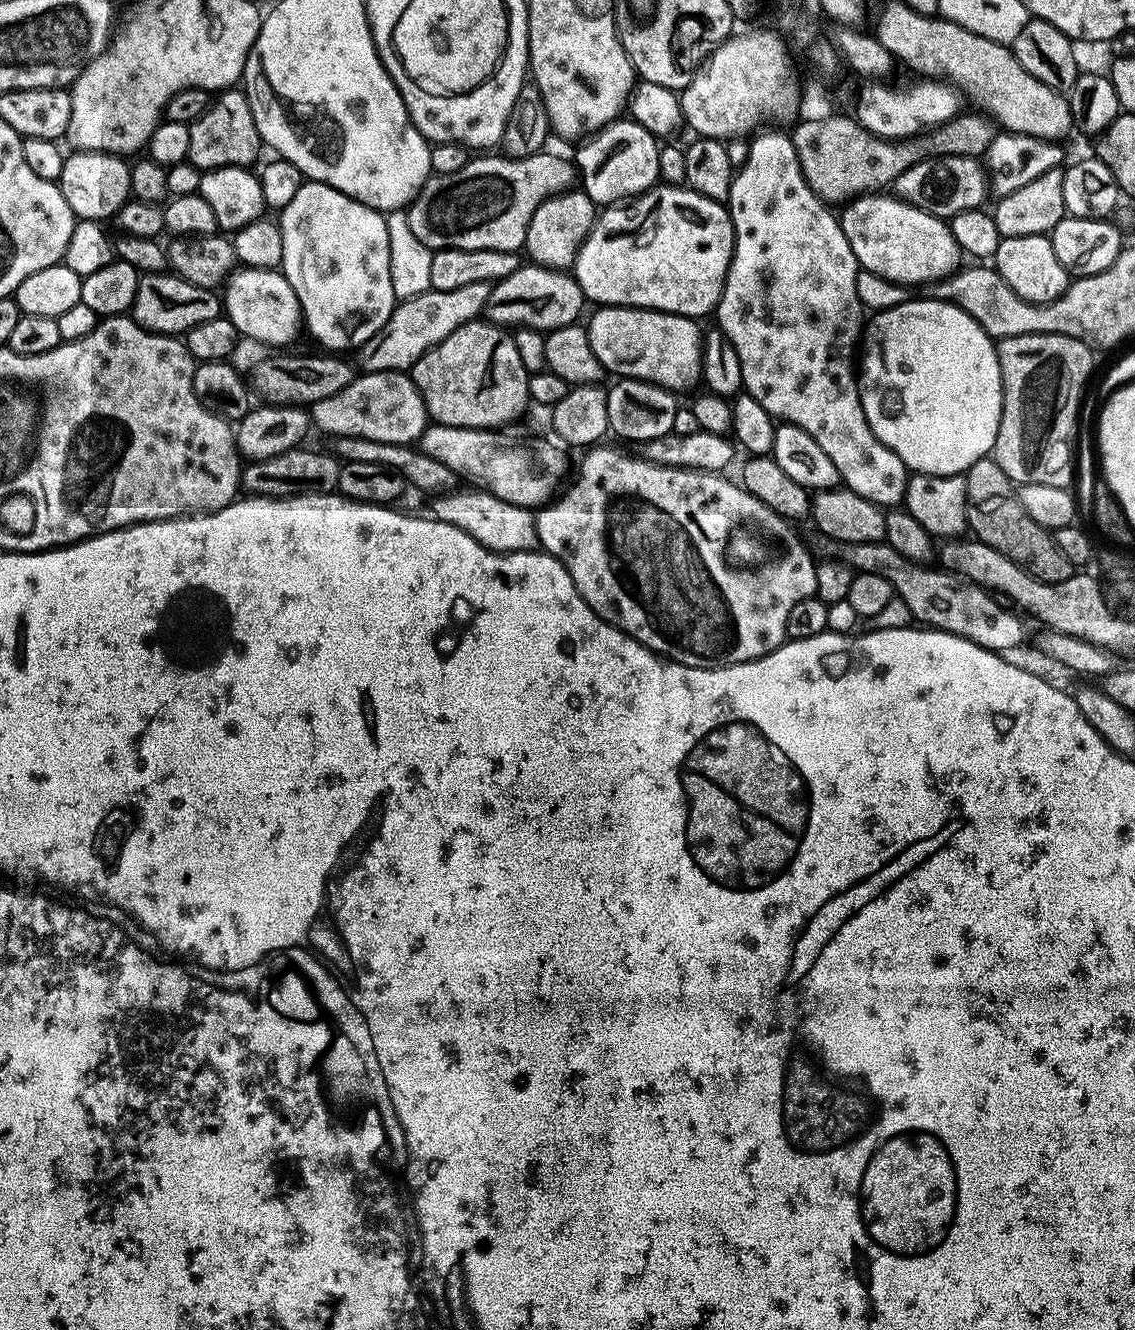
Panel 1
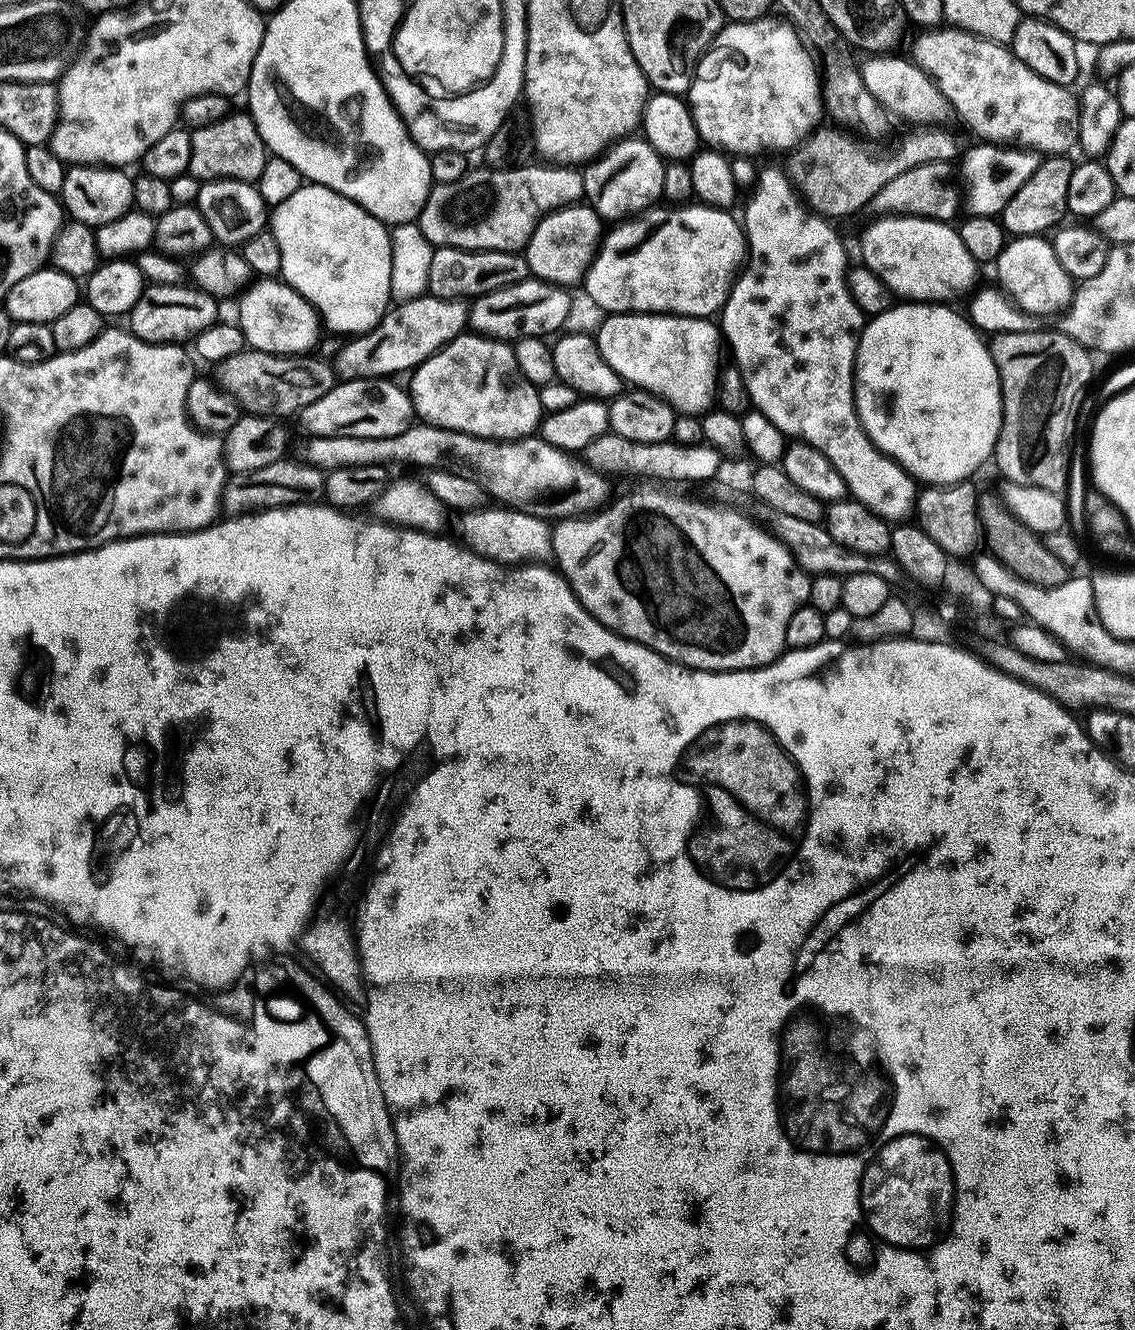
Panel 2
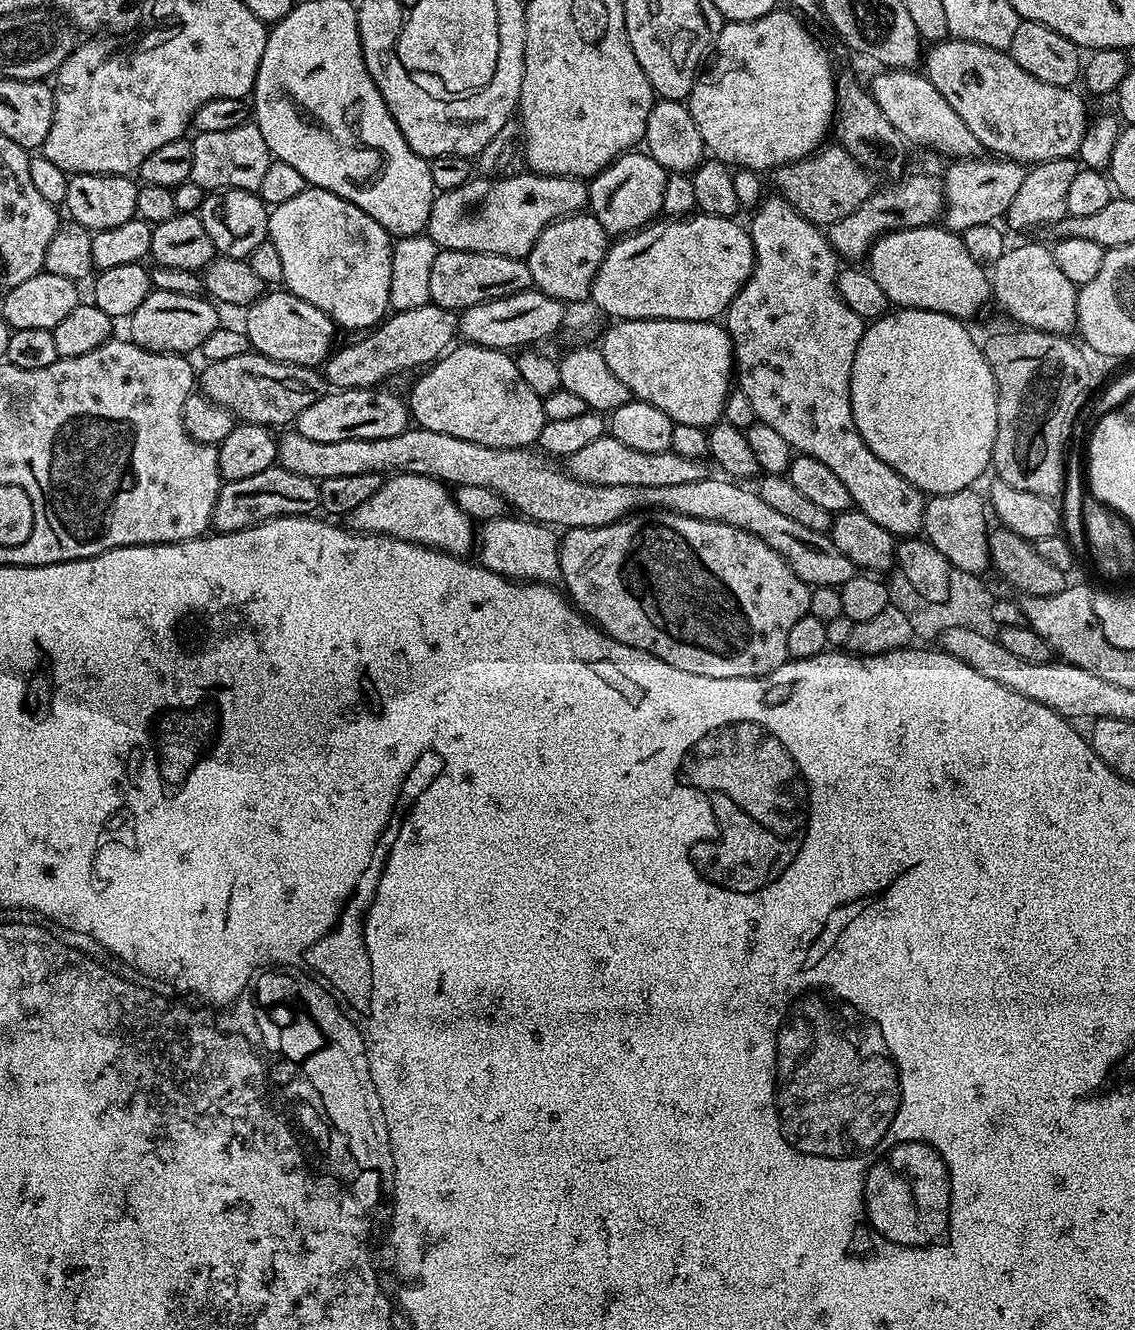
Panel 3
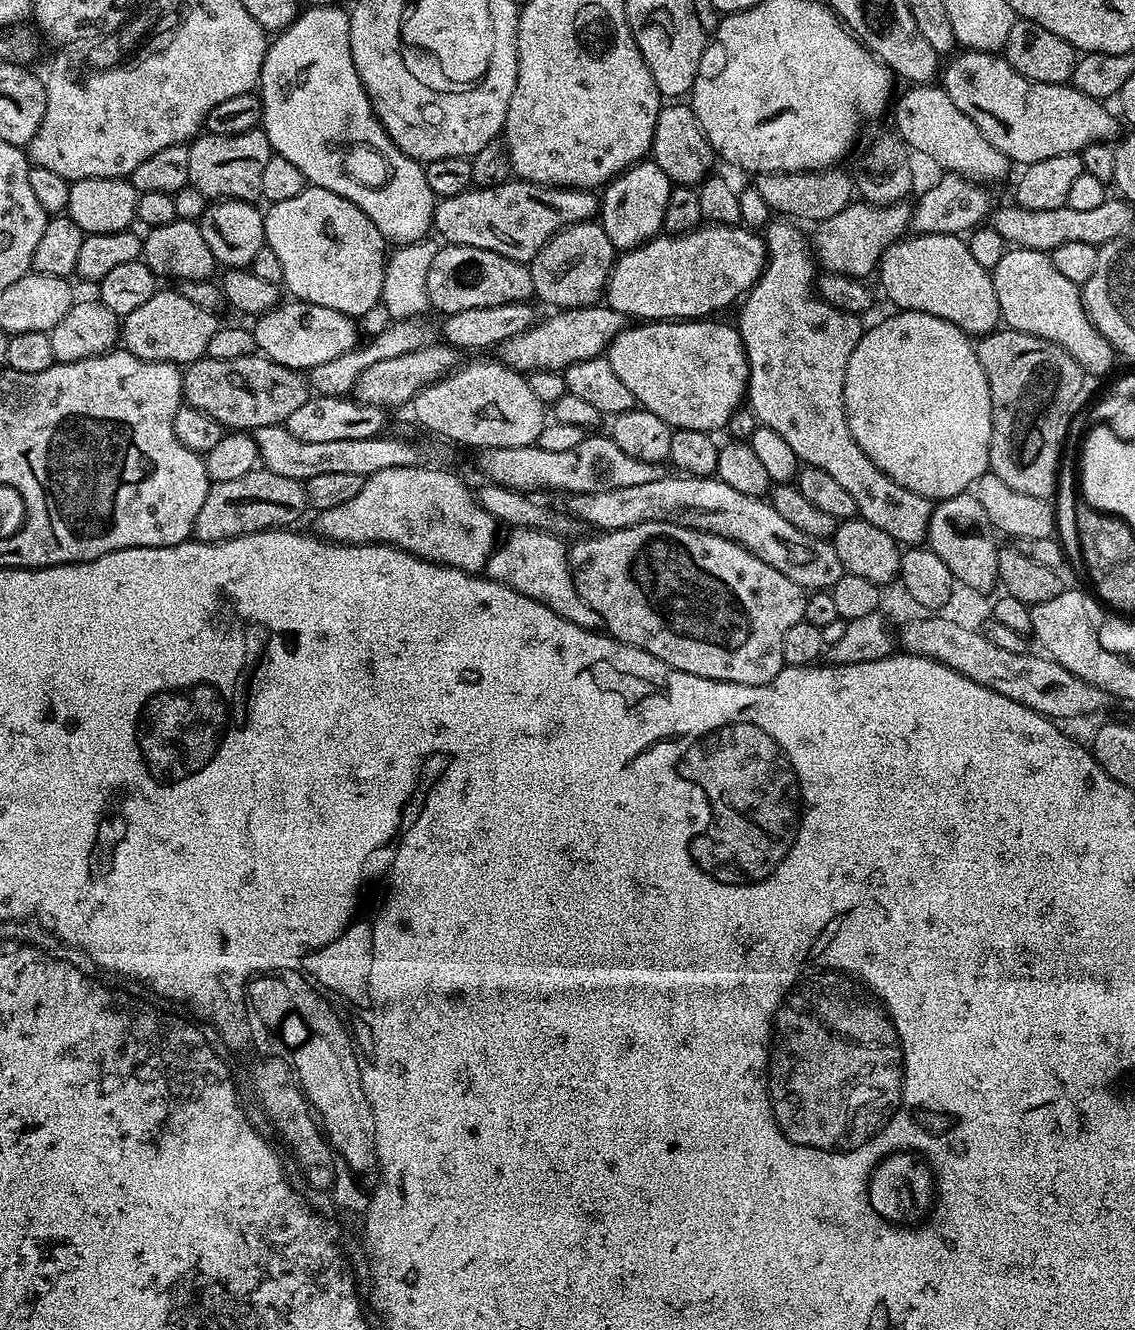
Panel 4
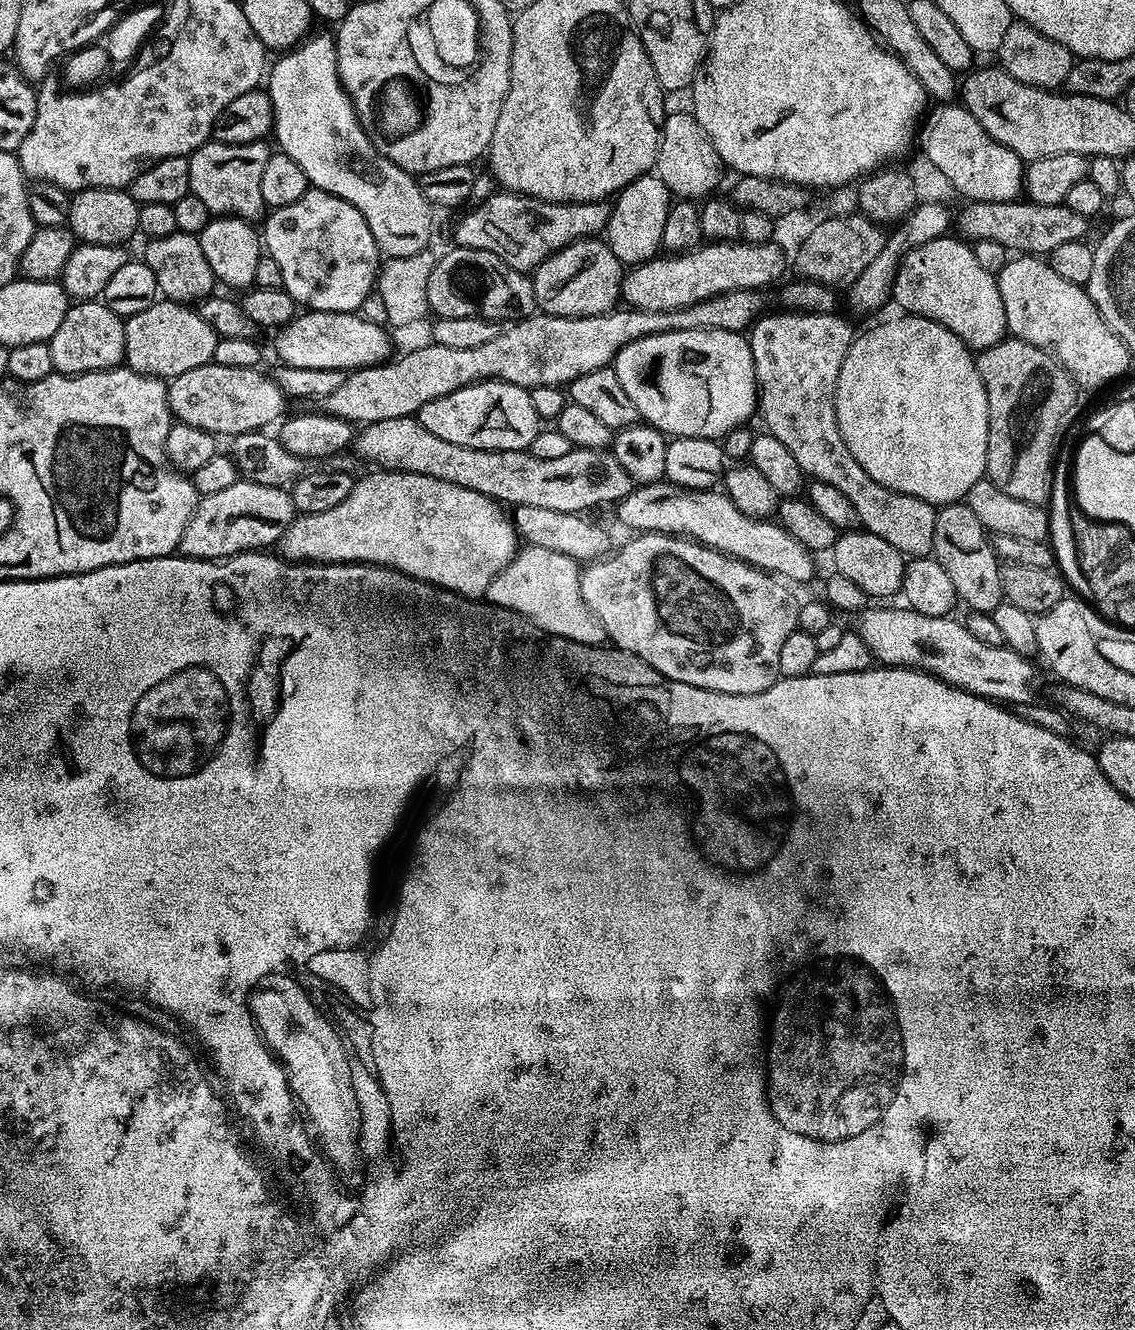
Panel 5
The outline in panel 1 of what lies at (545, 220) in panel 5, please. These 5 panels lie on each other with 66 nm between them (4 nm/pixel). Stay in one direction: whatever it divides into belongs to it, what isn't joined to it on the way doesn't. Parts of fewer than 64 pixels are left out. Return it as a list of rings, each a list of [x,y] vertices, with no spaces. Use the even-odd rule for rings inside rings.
[[[546,150],[524,154],[521,160],[511,160],[508,156],[492,156],[496,154],[480,154],[469,159],[462,170],[454,174],[431,175],[424,183],[424,188],[416,199],[408,205],[408,221],[410,230],[427,248],[457,248],[458,250],[502,250],[503,252],[520,252],[526,242],[526,230],[530,226],[530,218],[534,218],[534,210],[542,206],[552,196],[559,196],[573,187],[572,179],[578,176],[573,161],[556,158]]]

